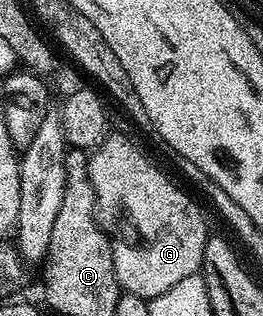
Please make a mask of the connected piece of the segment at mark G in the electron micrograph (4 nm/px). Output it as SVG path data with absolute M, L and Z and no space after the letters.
M117 132L110 133L103 144L89 154L89 179L97 197L97 223L109 235L110 243L116 244L113 271L124 293L148 299L163 296L167 288L202 269L207 231L200 208L131 139Z

